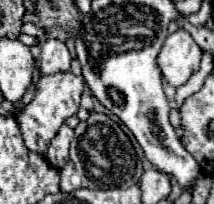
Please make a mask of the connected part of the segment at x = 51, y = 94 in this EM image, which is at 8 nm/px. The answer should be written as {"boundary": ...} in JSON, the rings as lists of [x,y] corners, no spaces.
{"boundary":[[[59,72],[59,74],[51,74],[51,76],[41,76],[35,82],[33,100],[27,106],[23,106],[23,110],[17,116],[17,122],[19,122],[19,128],[21,128],[21,138],[23,138],[25,146],[31,152],[35,152],[39,156],[45,156],[51,138],[59,132],[59,128],[65,124],[65,120],[69,116],[77,114],[83,88],[85,88],[83,78],[79,78],[79,76],[71,74],[71,72]]]}

